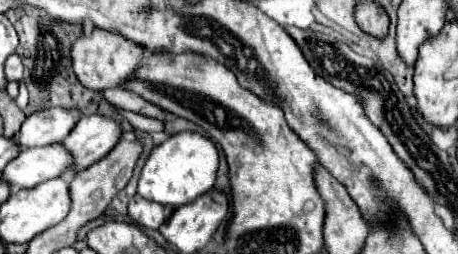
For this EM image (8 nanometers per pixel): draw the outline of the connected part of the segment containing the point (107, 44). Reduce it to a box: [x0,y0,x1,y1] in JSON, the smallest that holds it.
[70,27,144,91]

